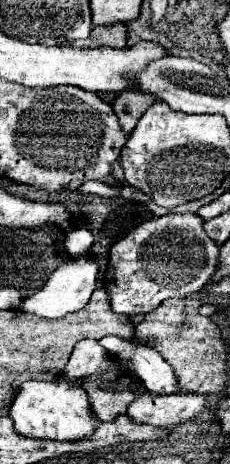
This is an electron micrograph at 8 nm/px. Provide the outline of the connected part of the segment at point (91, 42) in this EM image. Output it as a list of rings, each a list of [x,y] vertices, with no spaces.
[[[126,24],[120,26],[94,26],[92,34],[86,40],[74,42],[80,44],[80,48],[98,48],[98,46],[110,46],[110,48],[126,48]]]

